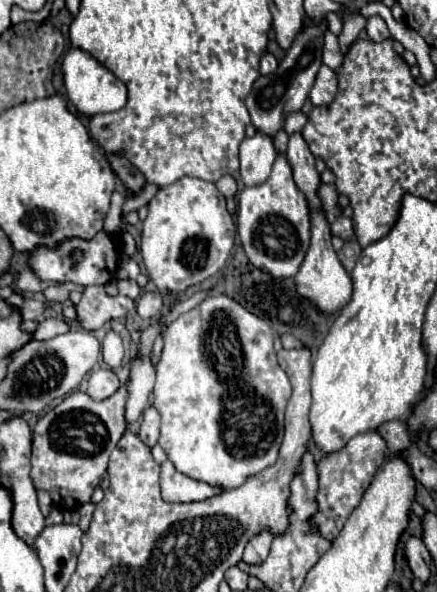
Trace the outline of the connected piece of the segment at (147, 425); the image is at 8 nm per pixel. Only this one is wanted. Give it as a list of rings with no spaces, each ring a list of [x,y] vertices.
[[[148,406],[148,408],[144,410],[144,418],[142,418],[138,436],[140,436],[140,440],[142,440],[144,444],[148,444],[150,448],[158,442],[158,436],[160,436],[160,414],[156,412],[154,406]]]

